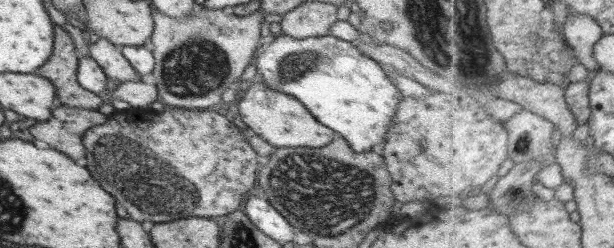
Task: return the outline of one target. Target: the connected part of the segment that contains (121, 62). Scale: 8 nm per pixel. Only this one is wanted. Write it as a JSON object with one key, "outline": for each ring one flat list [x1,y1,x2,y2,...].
{"outline":[[91,38,88,56,99,63,108,78,121,83,140,80,137,71,124,57,121,48,121,45,115,45,106,38]]}

